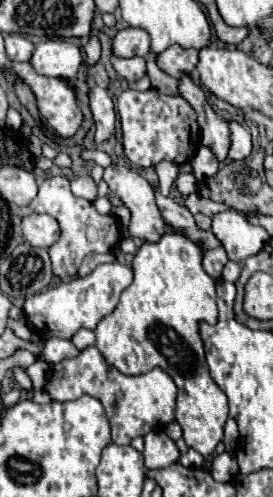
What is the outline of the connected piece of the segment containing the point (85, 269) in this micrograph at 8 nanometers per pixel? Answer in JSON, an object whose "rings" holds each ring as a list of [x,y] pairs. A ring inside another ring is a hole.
{"rings":[[[108,252],[108,254],[88,254],[78,270],[78,276],[88,276],[98,264],[104,264],[104,262],[114,262],[116,258]]]}

